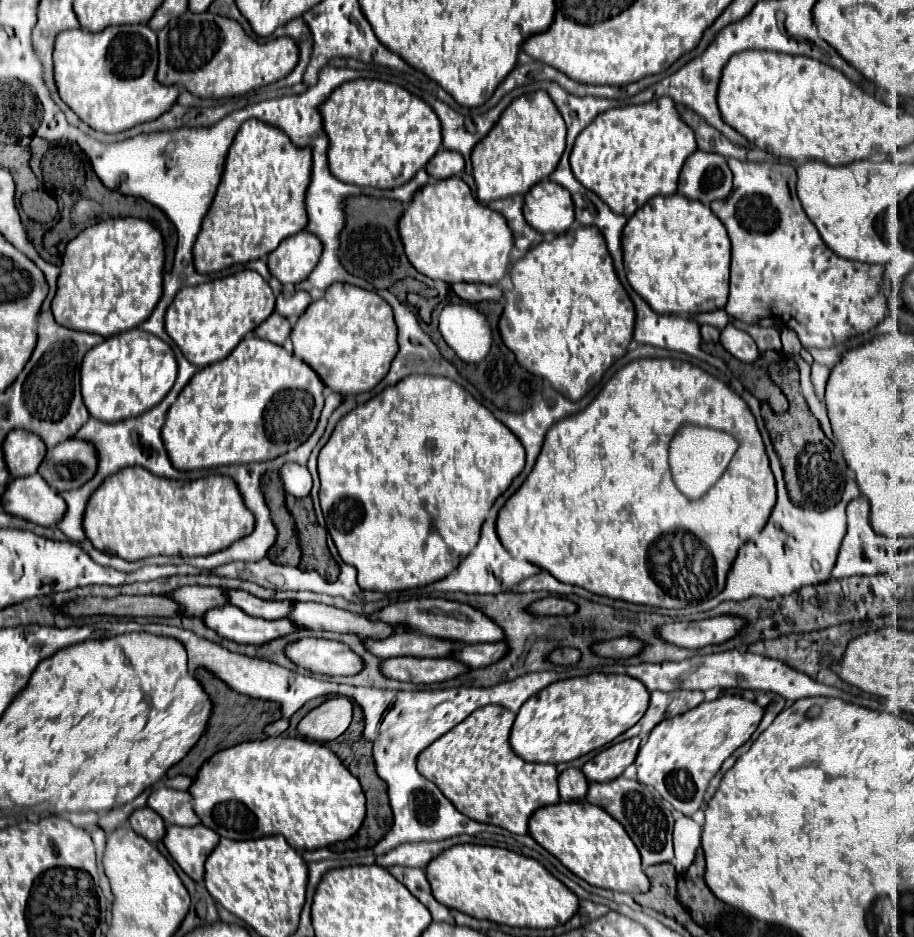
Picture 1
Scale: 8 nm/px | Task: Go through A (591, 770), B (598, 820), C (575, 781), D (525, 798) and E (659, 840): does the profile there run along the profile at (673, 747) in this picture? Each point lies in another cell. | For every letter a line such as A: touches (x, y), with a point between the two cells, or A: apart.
A: touches (638, 751)
B: apart
C: apart
D: apart
E: touches (666, 801)

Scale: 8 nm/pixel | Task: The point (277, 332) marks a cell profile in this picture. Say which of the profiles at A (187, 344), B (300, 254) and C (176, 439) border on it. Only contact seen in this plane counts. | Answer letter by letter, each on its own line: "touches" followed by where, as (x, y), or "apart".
A: touches (262, 323)
B: apart
C: touches (267, 340)

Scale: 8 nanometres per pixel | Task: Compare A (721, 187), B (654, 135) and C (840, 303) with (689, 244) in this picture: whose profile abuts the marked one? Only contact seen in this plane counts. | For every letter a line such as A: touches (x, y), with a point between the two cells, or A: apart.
A: touches (692, 199)
B: touches (649, 200)
C: touches (730, 250)

